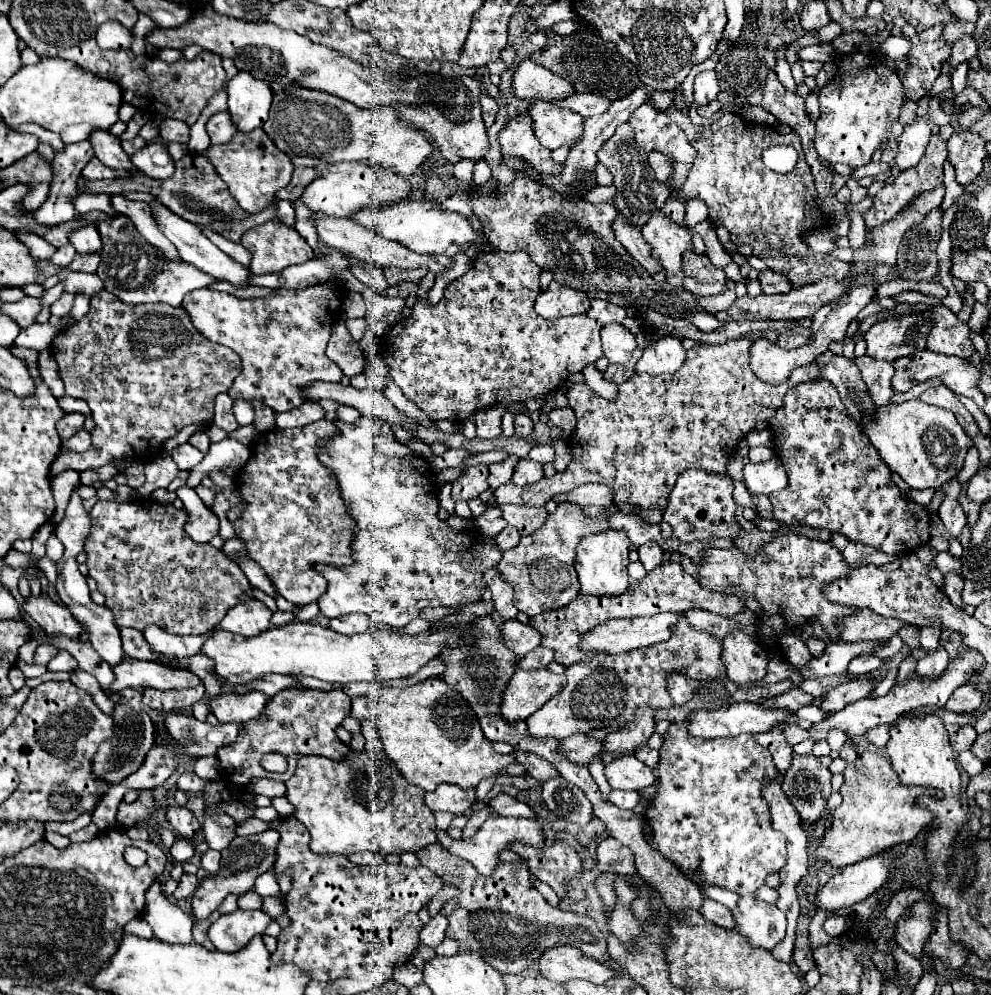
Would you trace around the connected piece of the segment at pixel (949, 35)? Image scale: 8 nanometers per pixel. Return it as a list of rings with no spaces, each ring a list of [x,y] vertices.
[[[952,19],[946,27],[944,27],[944,33],[942,33],[942,39],[944,41],[950,41],[950,43],[956,43],[964,33],[972,33],[974,29],[974,23],[966,23],[962,19]]]

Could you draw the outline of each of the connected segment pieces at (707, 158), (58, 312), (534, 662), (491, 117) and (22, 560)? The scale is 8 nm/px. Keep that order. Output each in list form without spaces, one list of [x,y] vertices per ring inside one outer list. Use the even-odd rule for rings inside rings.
[[[676,107],[666,109],[666,115],[670,115],[670,119],[686,133],[698,153],[694,167],[680,189],[680,197],[700,197],[708,205],[708,219],[716,227],[722,223],[730,231],[734,245],[748,243],[754,249],[754,255],[764,259],[772,271],[786,275],[794,289],[816,283],[824,277],[842,281],[848,275],[848,263],[812,251],[806,243],[808,233],[822,227],[826,221],[824,213],[816,205],[814,177],[810,175],[800,139],[794,131],[780,135],[772,127],[750,123],[732,113],[724,113],[722,119],[710,127],[692,125],[690,117]],[[770,145],[792,145],[798,151],[800,157],[792,173],[780,175],[762,163],[762,151]],[[806,205],[814,209],[812,215],[806,215]]]
[[[64,293],[56,303],[52,303],[50,311],[52,311],[52,315],[56,315],[56,317],[64,317],[64,315],[68,315],[68,313],[70,313],[72,305],[74,305],[74,295]]]
[[[536,647],[534,651],[530,651],[530,653],[518,663],[518,667],[524,669],[524,671],[546,669],[550,661],[554,661],[554,651],[550,651],[550,649],[546,649],[546,647]]]
[[[482,95],[480,103],[482,103],[482,119],[484,119],[484,125],[490,127],[490,125],[496,121],[498,103],[496,103],[496,99],[492,99],[492,97],[488,97],[488,95]]]
[[[12,549],[12,551],[4,557],[4,561],[6,561],[10,567],[20,569],[20,567],[24,567],[26,563],[30,563],[30,555],[28,555],[28,553],[18,553],[18,551]]]

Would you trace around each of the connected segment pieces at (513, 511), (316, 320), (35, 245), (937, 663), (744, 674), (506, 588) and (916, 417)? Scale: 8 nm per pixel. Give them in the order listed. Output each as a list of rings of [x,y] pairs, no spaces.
[[[502,505],[504,519],[520,531],[520,535],[530,535],[536,529],[540,529],[548,517],[548,511],[544,507],[514,507],[514,505]]]
[[[326,283],[308,287],[304,291],[292,289],[276,289],[268,297],[260,299],[238,299],[228,293],[212,291],[212,289],[196,289],[186,295],[182,307],[190,313],[194,327],[210,341],[230,347],[242,359],[242,373],[234,381],[228,391],[234,399],[260,399],[270,405],[276,413],[290,411],[304,403],[304,389],[308,389],[314,381],[330,381],[338,383],[342,379],[340,367],[326,357],[326,345],[330,341],[332,325],[340,317],[342,309],[342,293],[338,287],[330,287]]]
[[[18,231],[18,241],[24,243],[32,255],[32,259],[40,261],[40,259],[50,259],[56,253],[56,247],[50,247],[50,243],[46,243],[40,235],[30,235],[30,231]]]
[[[938,645],[934,651],[930,651],[924,658],[919,660],[915,674],[920,677],[928,677],[936,679],[944,673],[948,665],[948,653],[944,649],[944,645]]]
[[[732,631],[722,639],[722,663],[726,665],[728,679],[746,683],[760,681],[766,675],[768,659],[764,649],[746,631]]]
[[[492,567],[484,573],[484,583],[486,587],[492,591],[492,601],[494,601],[494,607],[496,611],[508,621],[508,619],[516,619],[518,615],[518,609],[514,607],[512,603],[512,587],[510,583],[502,581],[498,571]]]
[[[916,399],[916,401],[904,401],[900,405],[890,405],[888,409],[886,407],[876,409],[874,419],[876,421],[870,421],[868,417],[864,417],[864,435],[878,449],[878,453],[886,461],[886,465],[894,473],[898,473],[908,483],[908,487],[912,487],[912,489],[940,489],[946,481],[954,479],[962,471],[966,453],[972,447],[972,439],[960,427],[960,423],[956,421],[952,411],[946,411],[946,409],[940,409],[934,405],[926,405],[920,399]]]

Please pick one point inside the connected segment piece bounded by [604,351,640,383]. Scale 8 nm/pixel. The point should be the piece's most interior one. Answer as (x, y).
(616, 373)

